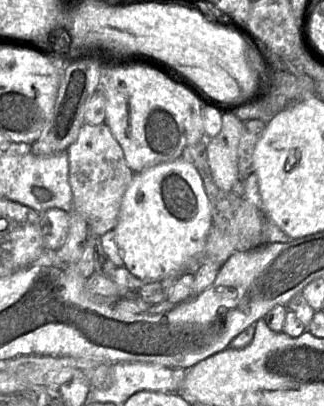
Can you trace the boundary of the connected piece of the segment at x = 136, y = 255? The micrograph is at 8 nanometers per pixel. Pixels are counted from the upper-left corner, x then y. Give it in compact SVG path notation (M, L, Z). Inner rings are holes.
M179 158L133 174L123 195L117 224L113 231L124 267L144 282L156 282L169 276L196 273L199 268L195 257L203 251L211 226L212 209L202 180L190 162Z

